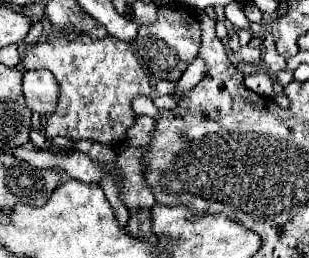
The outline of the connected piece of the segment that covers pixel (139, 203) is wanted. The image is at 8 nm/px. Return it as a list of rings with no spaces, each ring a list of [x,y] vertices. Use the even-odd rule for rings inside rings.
[[[125,148],[115,162],[123,182],[121,198],[129,210],[153,208],[155,204],[153,192],[145,180],[145,154],[147,148]]]

